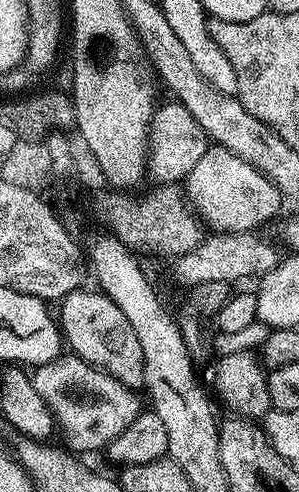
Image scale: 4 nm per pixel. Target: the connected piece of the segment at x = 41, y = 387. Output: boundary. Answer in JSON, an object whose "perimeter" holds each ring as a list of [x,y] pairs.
{"perimeter":[[[72,352],[62,353],[61,357],[36,367],[35,381],[39,396],[43,396],[47,408],[51,408],[56,429],[59,434],[65,437],[70,451],[104,451],[125,431],[127,424],[134,422],[143,413],[143,402],[141,406],[140,400],[137,399],[139,397],[138,391],[132,390],[127,384],[123,384],[119,380],[115,380],[115,376],[111,376],[101,367],[87,364]]]}

